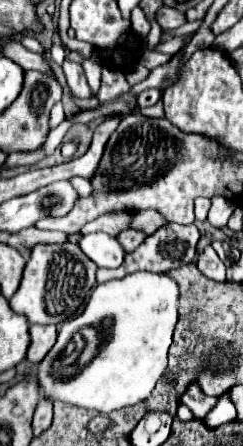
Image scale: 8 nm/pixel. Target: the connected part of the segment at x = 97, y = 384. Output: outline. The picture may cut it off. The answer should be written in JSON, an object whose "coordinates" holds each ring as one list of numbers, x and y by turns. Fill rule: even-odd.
{"coordinates":[[133,272,121,280,105,282,105,284,99,284,97,288,93,288,83,314,79,314,73,320,65,320,61,324,53,350,49,350,47,356,37,366,35,378,39,384,41,396,47,398,49,402,61,400,65,404,89,408,99,414,109,414,113,410,119,410,125,406,135,406,135,404,147,400,167,368,167,350,171,346,173,328,177,324,177,296,179,296,177,282,167,278,165,274,155,274,155,272],[89,326,95,328,101,338,101,342,95,346,95,354,91,358,83,354,83,350,85,350,83,344,69,348,69,344,79,336,79,332]]}

